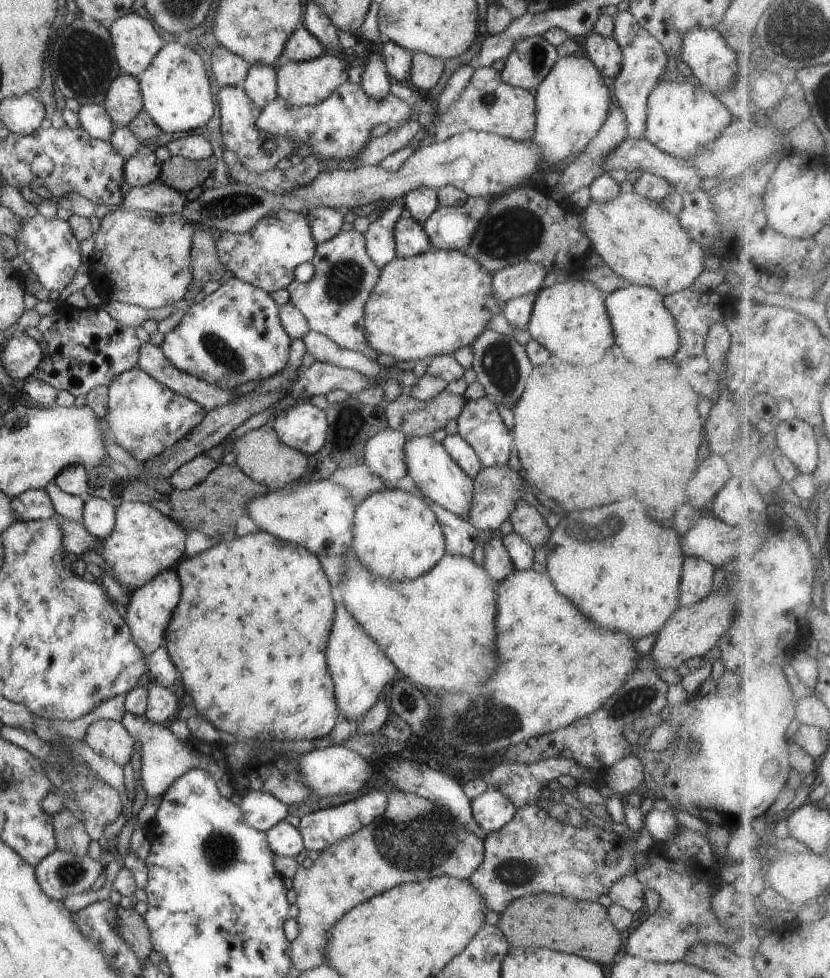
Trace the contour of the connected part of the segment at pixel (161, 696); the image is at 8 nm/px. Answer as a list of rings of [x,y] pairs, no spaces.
[[[164,685],[150,687],[147,709],[144,714],[153,723],[161,725],[170,722],[178,712],[178,698],[174,691]]]

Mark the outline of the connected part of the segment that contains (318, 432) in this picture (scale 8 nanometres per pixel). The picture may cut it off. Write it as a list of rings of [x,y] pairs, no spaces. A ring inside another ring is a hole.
[[[309,400],[278,412],[269,426],[286,446],[307,456],[316,454],[327,442],[327,414]]]

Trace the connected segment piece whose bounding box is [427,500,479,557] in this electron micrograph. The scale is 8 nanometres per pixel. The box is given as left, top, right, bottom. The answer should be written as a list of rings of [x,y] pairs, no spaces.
[[[427,502],[442,527],[447,554],[471,557],[479,539],[479,530],[468,520],[452,514],[436,503]]]

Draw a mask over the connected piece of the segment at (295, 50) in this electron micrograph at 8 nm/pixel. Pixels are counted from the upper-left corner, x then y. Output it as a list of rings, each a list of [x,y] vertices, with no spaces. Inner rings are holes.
[[[298,28],[286,42],[282,56],[290,62],[303,62],[323,56],[327,50],[305,28]]]

